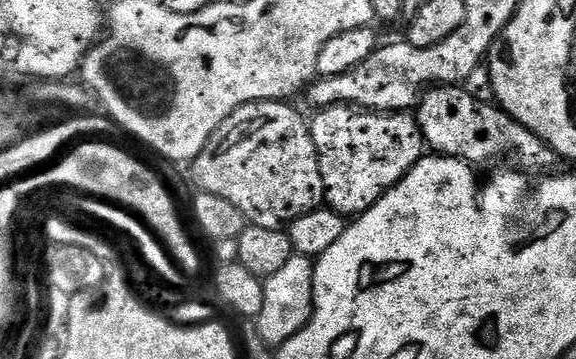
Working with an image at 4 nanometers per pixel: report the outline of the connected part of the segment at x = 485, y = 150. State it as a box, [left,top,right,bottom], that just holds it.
[417,85,560,176]

